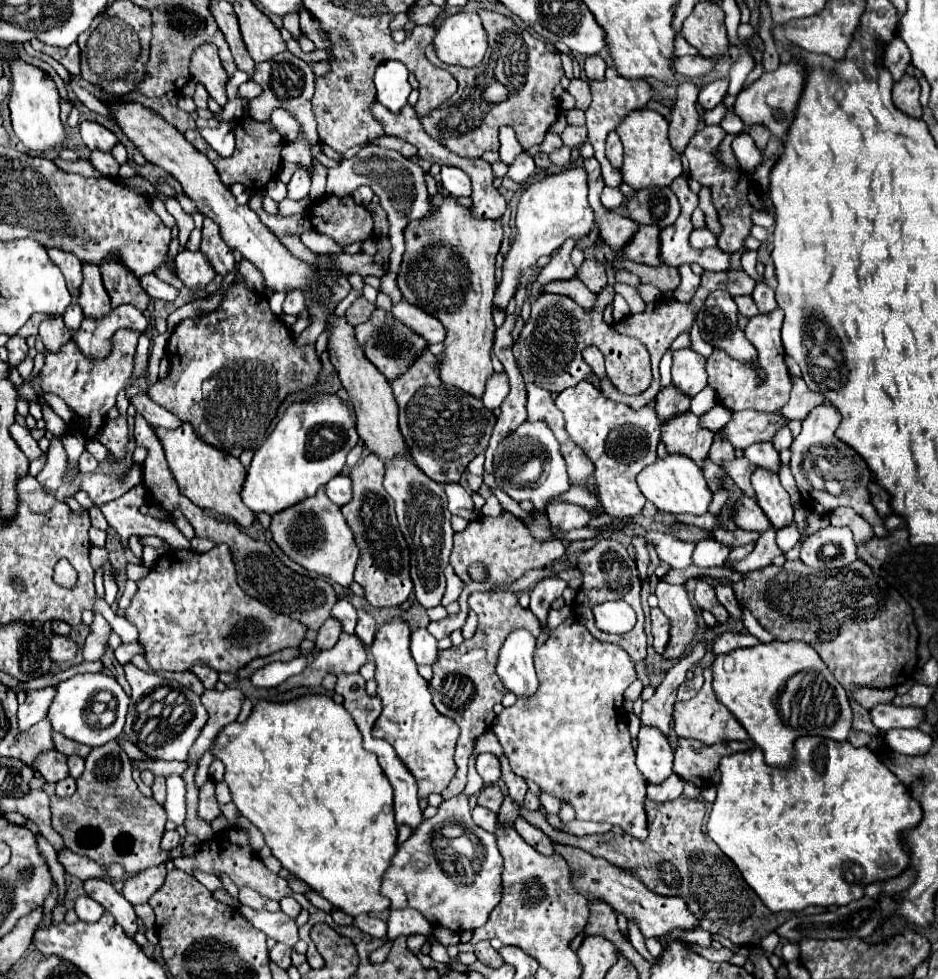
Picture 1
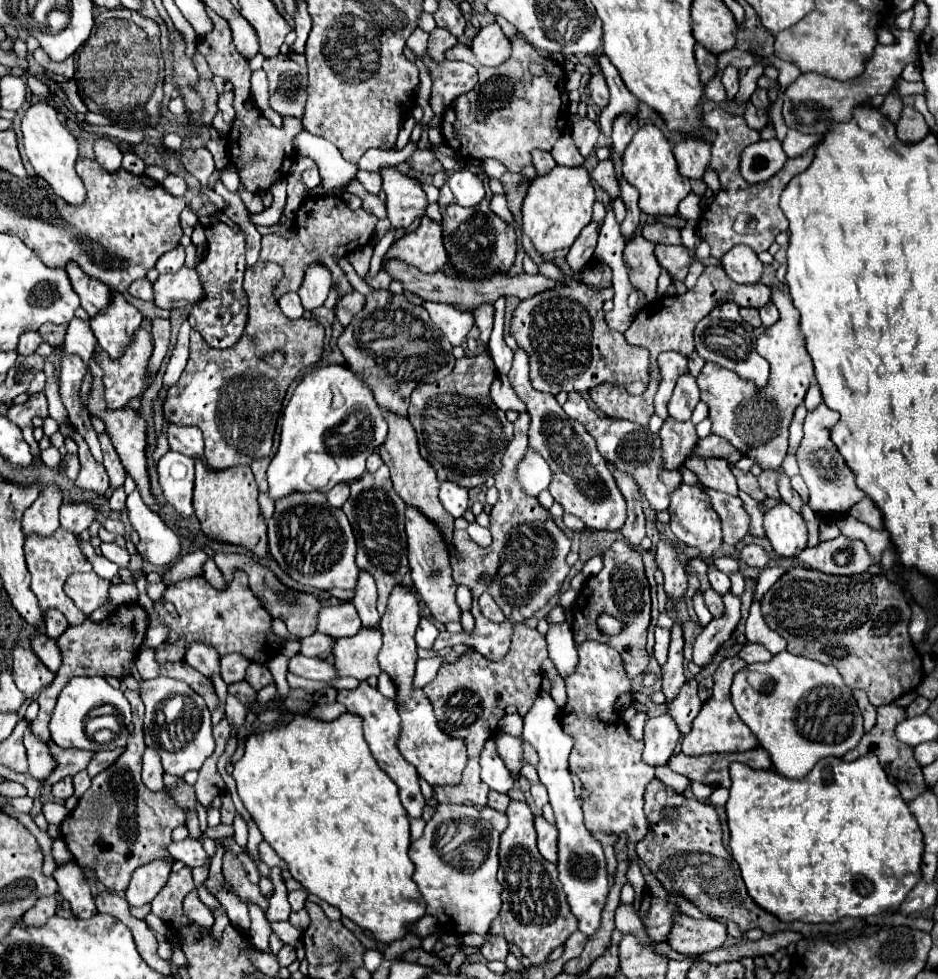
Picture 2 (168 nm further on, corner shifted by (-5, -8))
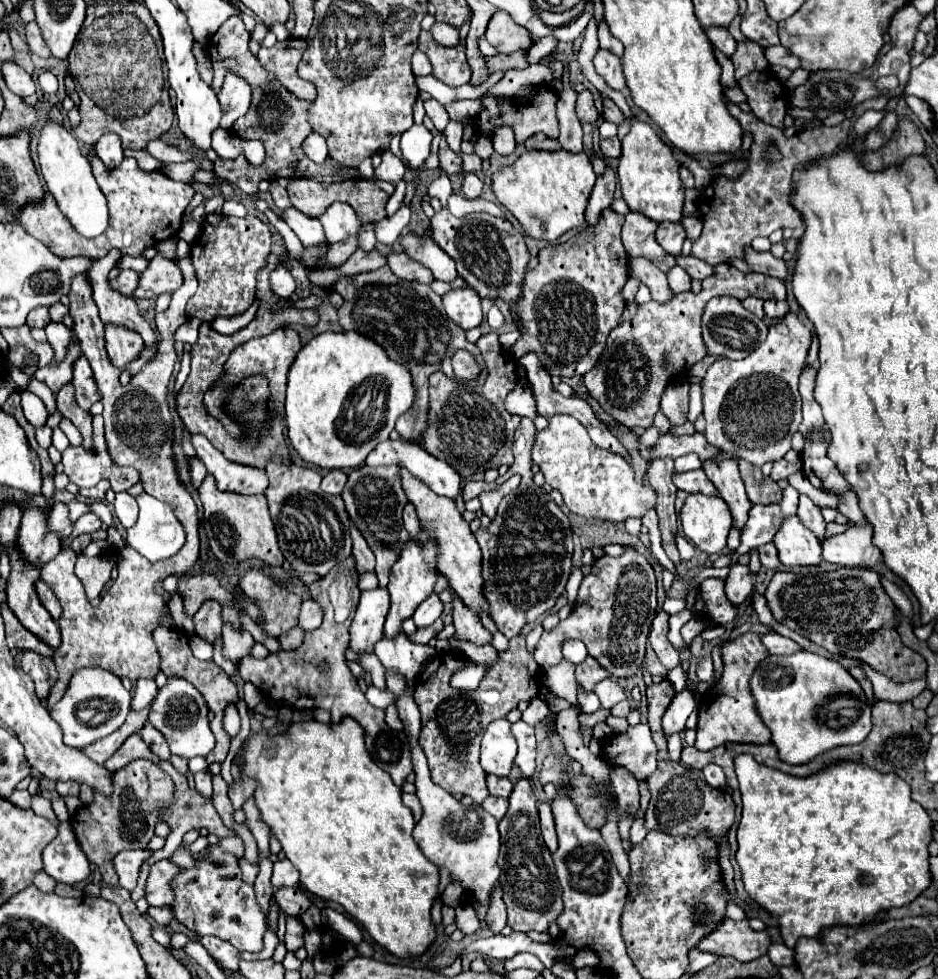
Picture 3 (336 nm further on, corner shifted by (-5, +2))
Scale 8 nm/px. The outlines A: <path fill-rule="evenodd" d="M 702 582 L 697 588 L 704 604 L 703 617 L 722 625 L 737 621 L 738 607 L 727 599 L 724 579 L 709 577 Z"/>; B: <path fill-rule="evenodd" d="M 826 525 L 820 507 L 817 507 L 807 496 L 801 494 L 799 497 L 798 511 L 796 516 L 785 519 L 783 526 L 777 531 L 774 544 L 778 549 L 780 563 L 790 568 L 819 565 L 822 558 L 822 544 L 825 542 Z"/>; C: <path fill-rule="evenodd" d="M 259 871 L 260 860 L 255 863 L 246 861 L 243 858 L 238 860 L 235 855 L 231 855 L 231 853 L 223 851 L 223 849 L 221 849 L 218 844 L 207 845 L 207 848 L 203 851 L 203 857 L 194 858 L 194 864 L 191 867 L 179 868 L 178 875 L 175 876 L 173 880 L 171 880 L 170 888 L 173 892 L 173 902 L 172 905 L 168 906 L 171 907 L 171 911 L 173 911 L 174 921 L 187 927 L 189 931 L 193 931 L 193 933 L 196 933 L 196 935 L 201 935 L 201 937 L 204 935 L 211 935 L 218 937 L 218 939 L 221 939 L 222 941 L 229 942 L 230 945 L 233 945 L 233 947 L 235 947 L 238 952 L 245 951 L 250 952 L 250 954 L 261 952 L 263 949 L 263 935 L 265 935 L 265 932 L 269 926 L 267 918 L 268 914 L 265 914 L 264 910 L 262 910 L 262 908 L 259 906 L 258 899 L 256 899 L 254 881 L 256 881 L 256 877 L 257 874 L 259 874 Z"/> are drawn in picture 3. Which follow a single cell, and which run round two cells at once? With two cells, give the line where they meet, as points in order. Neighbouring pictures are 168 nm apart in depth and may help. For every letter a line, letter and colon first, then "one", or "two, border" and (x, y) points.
A: one
B: two, border (795, 516), (810, 530), (822, 543)
C: two, border (238, 860), (242, 877), (247, 882), (253, 884)

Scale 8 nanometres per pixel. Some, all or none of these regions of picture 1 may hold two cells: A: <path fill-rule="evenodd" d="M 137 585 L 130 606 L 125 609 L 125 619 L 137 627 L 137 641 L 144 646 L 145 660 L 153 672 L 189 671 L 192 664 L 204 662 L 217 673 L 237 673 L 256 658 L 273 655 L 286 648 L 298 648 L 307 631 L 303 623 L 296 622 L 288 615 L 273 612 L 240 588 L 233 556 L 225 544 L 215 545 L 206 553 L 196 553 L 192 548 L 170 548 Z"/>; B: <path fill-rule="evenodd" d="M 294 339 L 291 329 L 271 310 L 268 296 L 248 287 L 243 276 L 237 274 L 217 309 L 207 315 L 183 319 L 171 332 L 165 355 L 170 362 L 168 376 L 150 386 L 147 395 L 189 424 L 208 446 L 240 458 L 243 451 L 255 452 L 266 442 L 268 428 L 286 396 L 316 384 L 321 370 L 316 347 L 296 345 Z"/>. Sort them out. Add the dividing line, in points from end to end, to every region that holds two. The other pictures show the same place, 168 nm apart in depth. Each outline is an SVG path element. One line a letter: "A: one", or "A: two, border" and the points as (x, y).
A: one
B: one

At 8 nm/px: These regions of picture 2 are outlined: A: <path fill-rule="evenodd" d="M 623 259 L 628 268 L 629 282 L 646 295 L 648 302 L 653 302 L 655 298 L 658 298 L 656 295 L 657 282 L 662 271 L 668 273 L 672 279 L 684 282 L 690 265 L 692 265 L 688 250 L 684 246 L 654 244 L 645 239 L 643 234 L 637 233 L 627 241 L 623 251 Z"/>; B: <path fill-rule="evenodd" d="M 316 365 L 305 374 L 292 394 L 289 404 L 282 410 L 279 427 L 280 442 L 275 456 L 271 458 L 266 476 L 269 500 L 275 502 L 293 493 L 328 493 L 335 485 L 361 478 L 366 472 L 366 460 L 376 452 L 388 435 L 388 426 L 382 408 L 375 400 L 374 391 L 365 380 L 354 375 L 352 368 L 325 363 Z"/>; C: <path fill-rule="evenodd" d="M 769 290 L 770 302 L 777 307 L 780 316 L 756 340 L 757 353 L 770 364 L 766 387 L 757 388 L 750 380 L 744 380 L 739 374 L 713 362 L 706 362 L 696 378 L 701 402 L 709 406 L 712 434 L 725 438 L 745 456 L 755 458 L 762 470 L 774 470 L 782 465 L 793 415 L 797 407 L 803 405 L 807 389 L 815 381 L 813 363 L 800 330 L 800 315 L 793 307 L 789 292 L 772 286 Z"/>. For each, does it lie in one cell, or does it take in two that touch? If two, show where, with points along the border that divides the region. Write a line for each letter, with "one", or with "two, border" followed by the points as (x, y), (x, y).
A: two, border (655, 244), (653, 254), (658, 265), (663, 270)
B: one
C: one

